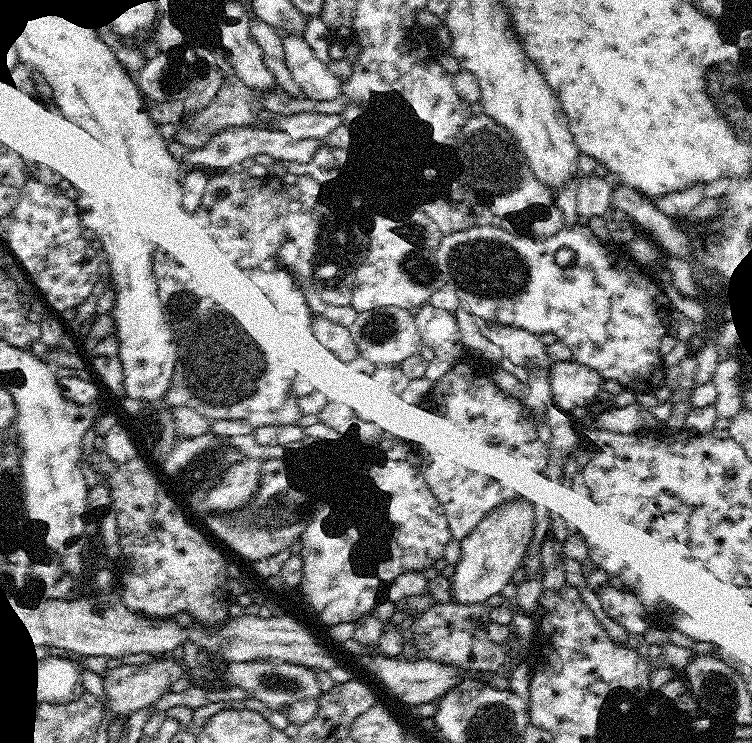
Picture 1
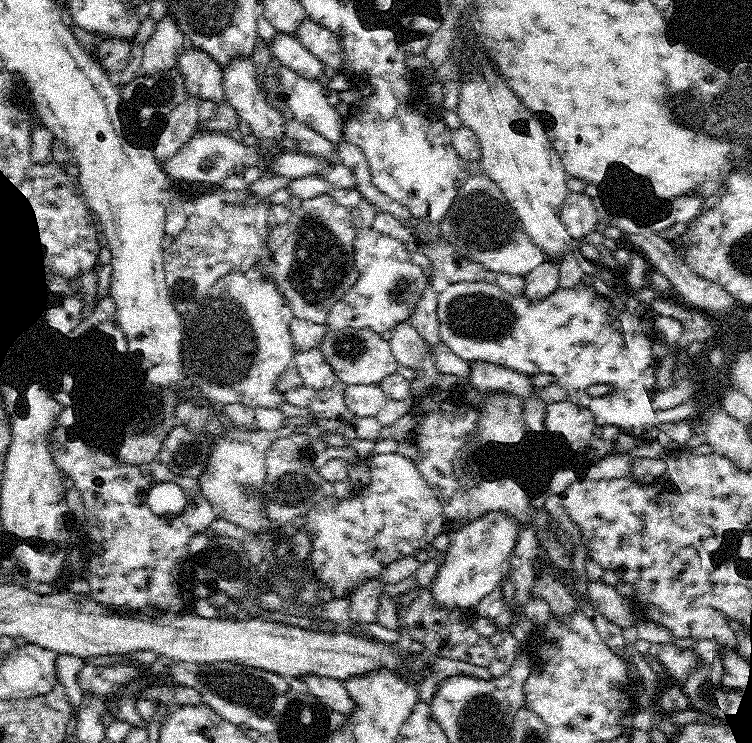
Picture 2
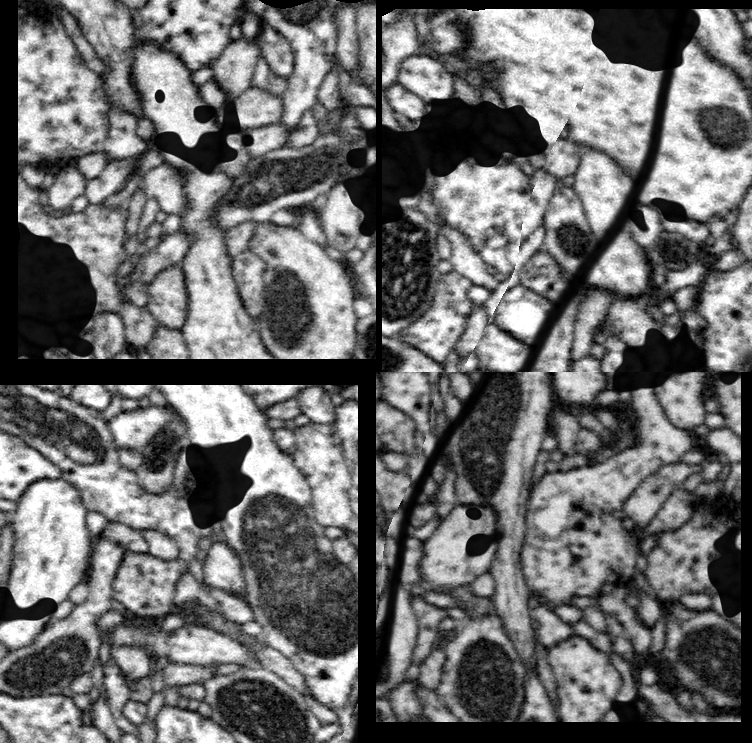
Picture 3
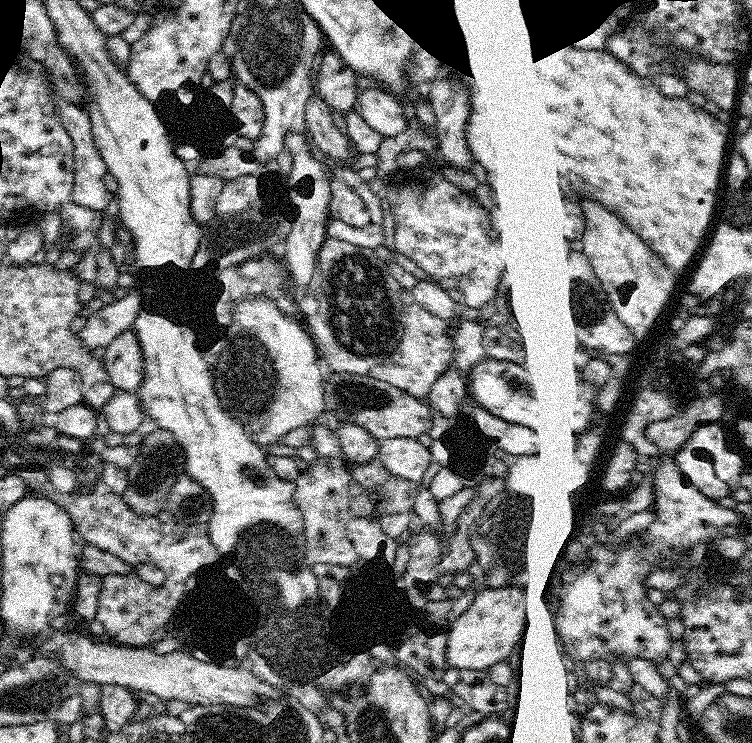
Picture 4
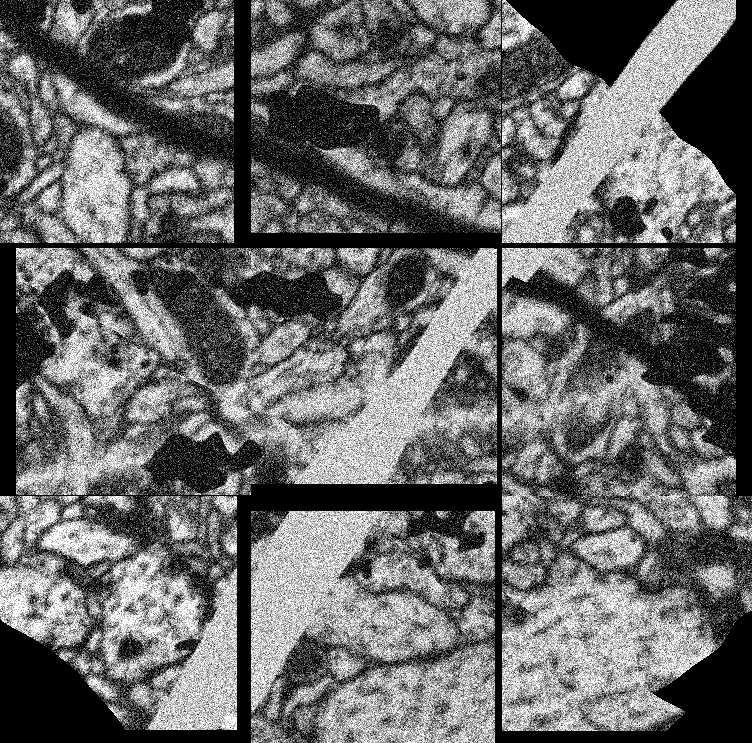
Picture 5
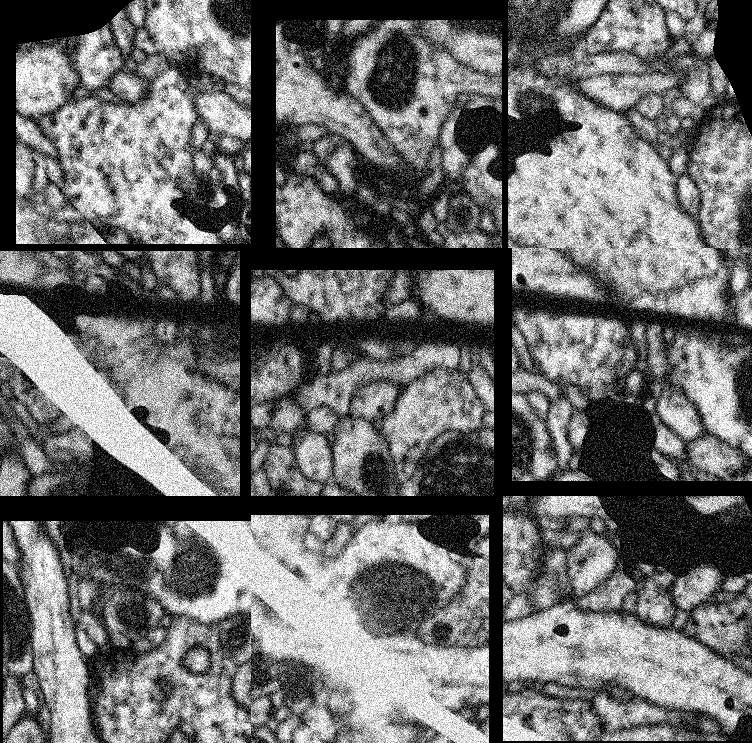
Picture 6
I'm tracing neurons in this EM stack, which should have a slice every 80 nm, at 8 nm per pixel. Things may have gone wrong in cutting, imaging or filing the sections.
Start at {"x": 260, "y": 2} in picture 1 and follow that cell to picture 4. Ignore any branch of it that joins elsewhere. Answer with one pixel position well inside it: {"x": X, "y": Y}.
{"x": 367, "y": 141}

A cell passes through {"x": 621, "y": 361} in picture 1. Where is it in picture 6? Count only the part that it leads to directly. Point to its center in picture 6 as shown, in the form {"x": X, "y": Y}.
{"x": 337, "y": 275}

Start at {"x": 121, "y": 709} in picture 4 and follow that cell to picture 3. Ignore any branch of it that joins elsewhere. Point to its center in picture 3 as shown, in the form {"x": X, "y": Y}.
{"x": 133, "y": 662}

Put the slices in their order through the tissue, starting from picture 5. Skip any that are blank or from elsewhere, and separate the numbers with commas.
5, 3, 4, 6, 2, 1

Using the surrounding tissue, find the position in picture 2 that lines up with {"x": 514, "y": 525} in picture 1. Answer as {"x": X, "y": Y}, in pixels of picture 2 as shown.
{"x": 506, "y": 521}

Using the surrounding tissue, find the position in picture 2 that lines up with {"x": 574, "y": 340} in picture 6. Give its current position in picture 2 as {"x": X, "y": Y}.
{"x": 400, "y": 161}

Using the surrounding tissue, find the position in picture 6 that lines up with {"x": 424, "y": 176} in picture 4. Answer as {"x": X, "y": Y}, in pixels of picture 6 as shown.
{"x": 615, "y": 353}

